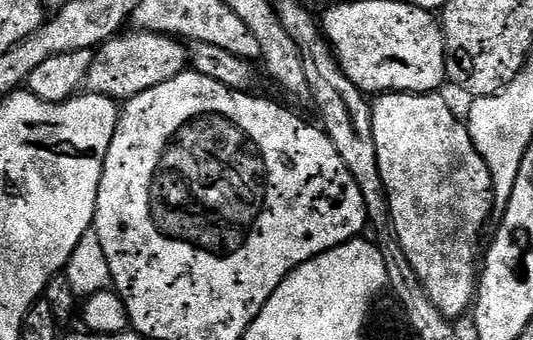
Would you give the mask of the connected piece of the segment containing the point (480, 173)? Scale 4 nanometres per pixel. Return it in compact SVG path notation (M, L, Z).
M386 92L374 97L371 102L374 126L375 148L378 150L378 168L382 174L383 184L386 186L386 196L389 200L389 215L391 219L391 230L396 236L401 250L405 253L405 262L415 270L415 276L423 284L431 304L439 308L439 312L447 319L457 320L457 317L465 309L472 307L479 285L479 250L477 254L477 237L481 234L481 225L488 220L489 214L494 213L493 184L491 172L484 162L483 156L475 148L475 144L469 135L469 127L464 121L461 122L453 115L453 110L441 99L440 93L432 94L407 94L404 92Z

